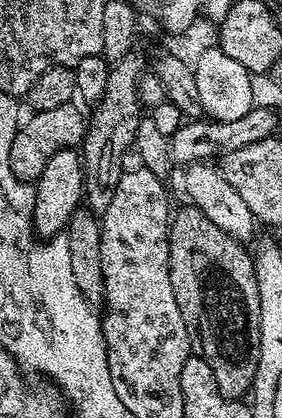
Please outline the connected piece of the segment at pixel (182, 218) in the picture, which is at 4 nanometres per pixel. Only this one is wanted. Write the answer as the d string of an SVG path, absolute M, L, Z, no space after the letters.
M195 206L175 209L170 220L170 236L168 241L168 267L170 268L170 282L174 286L177 298L184 296L184 275L193 272L198 281L194 288L196 296L204 304L216 304L208 312L208 332L212 341L202 349L202 355L207 364L214 370L214 382L218 382L218 390L231 400L247 397L252 390L252 383L256 381L258 358L260 357L260 284L256 280L256 265L253 253L247 252L245 245L235 240L224 230L218 230L214 222L202 214Z

